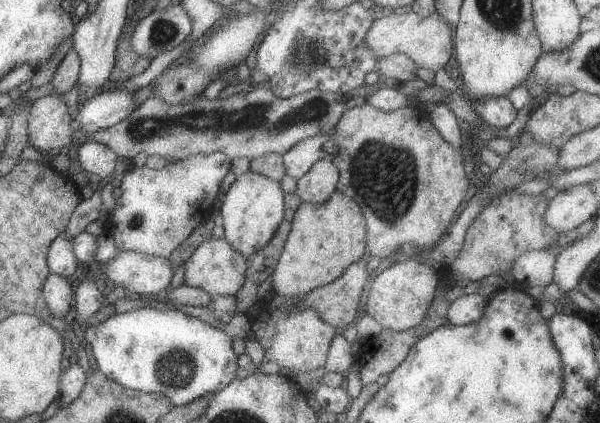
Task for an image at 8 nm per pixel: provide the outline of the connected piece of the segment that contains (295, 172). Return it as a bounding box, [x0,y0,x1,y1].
[281,126,335,180]

